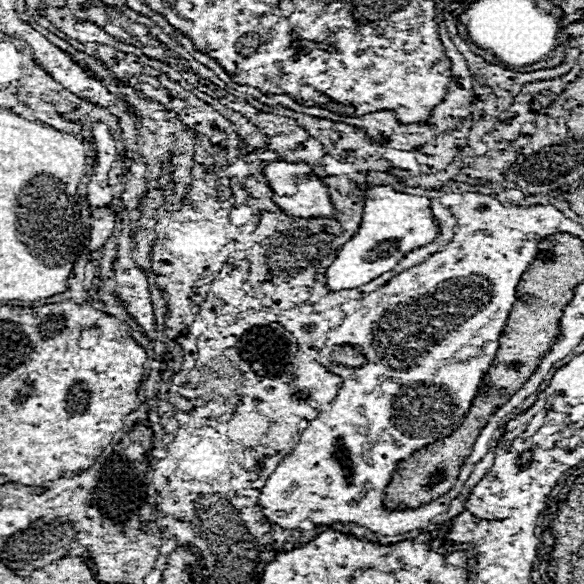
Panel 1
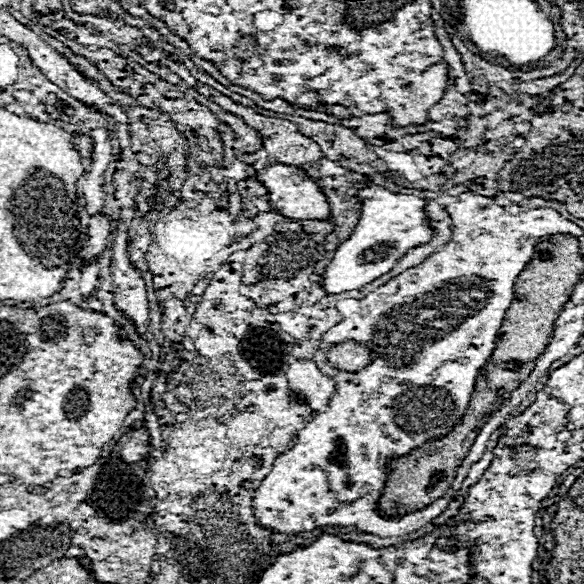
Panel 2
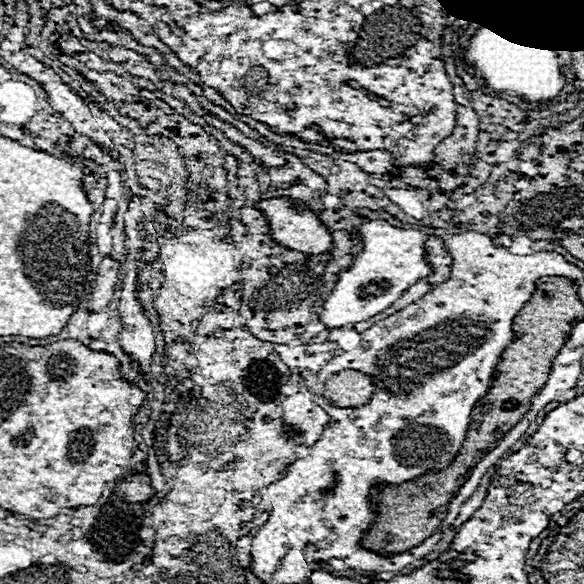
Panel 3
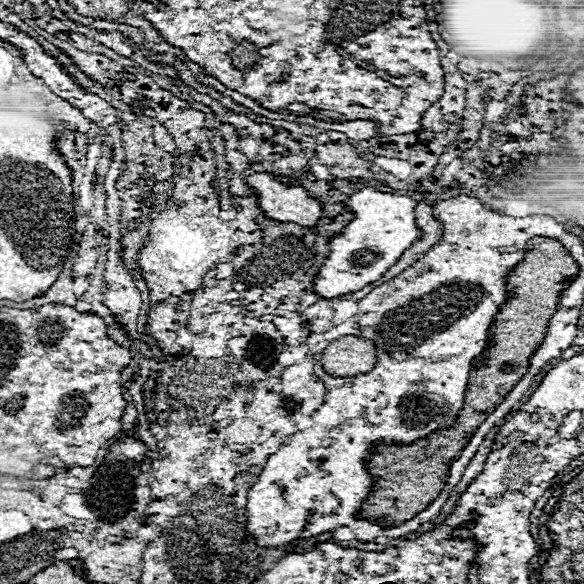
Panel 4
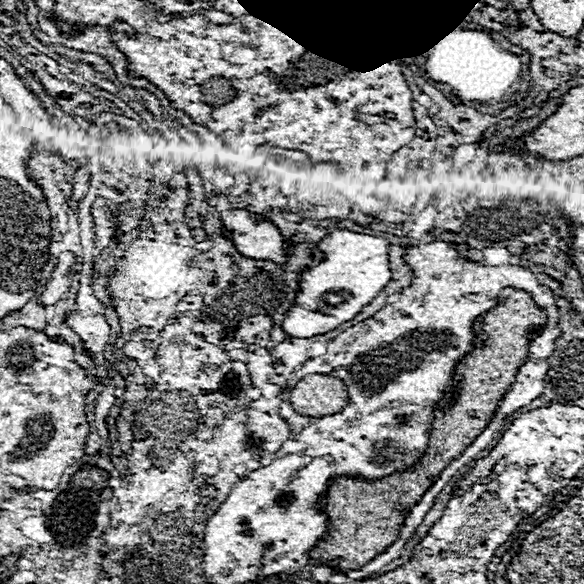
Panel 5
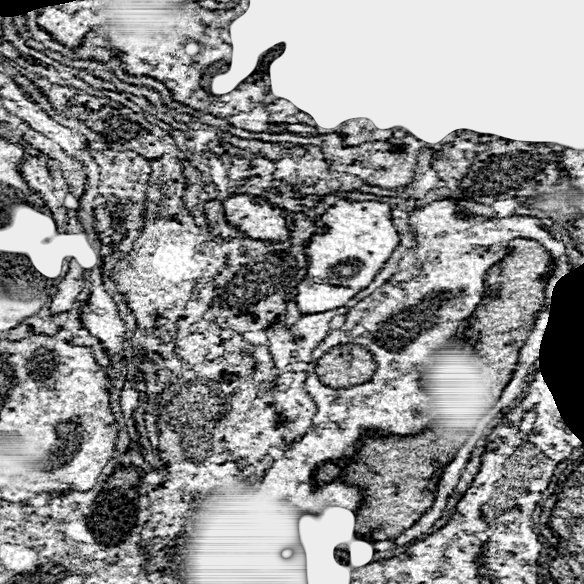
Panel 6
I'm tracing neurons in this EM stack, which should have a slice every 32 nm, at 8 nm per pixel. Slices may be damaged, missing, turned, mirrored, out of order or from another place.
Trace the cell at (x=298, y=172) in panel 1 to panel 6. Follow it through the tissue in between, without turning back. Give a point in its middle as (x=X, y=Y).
(x=257, y=218)

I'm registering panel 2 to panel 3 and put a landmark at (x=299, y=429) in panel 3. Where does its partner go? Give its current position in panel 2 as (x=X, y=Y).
(x=301, y=399)

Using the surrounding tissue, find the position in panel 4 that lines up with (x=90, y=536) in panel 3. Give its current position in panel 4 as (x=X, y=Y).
(x=88, y=497)

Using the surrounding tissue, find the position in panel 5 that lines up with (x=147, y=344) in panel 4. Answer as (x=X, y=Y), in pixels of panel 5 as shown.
(x=118, y=372)

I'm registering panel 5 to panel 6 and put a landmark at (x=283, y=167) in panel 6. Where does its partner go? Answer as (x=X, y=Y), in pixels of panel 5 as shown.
(x=281, y=188)

